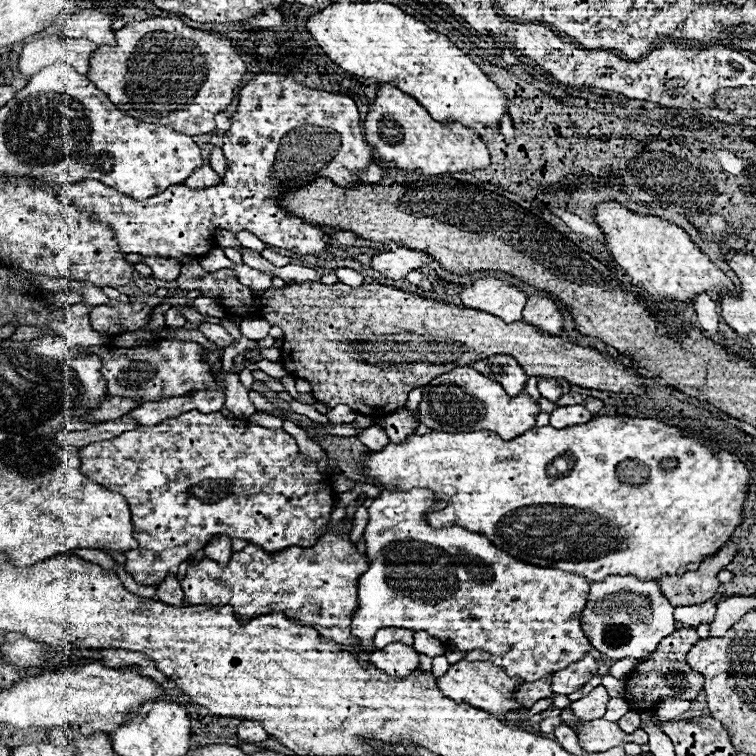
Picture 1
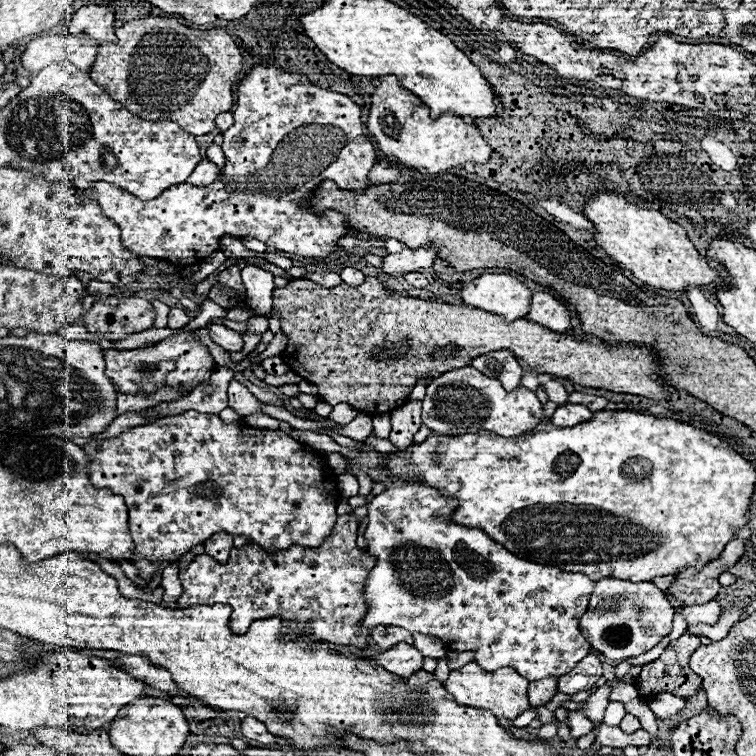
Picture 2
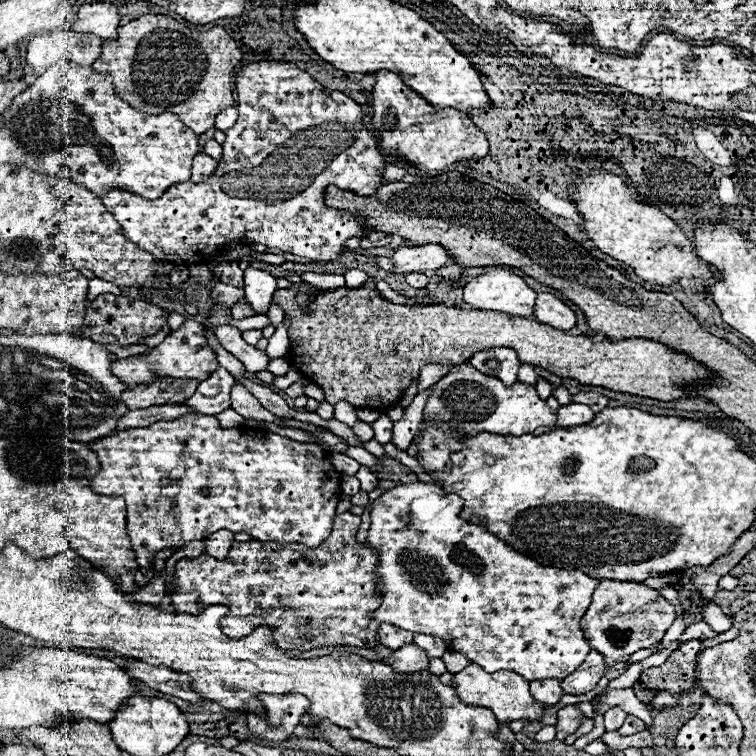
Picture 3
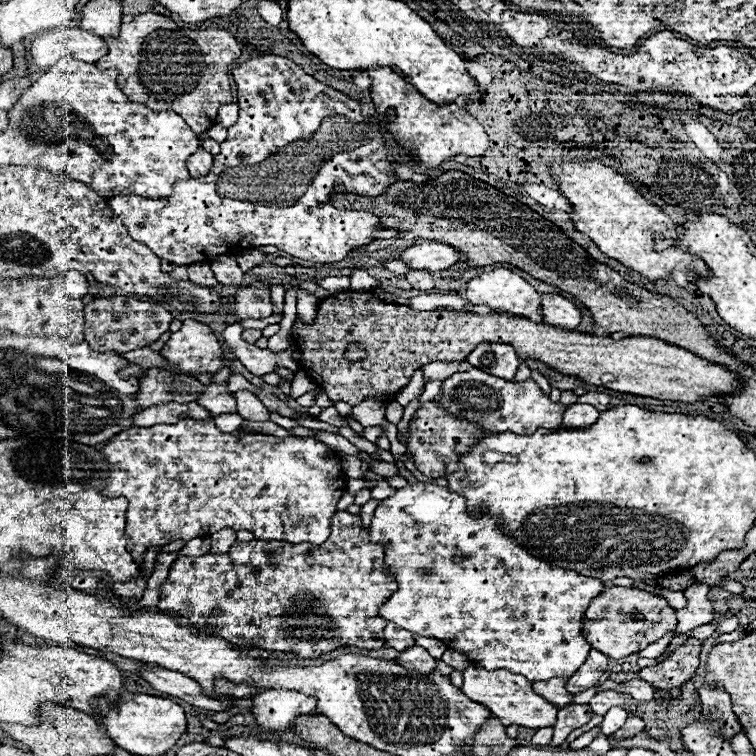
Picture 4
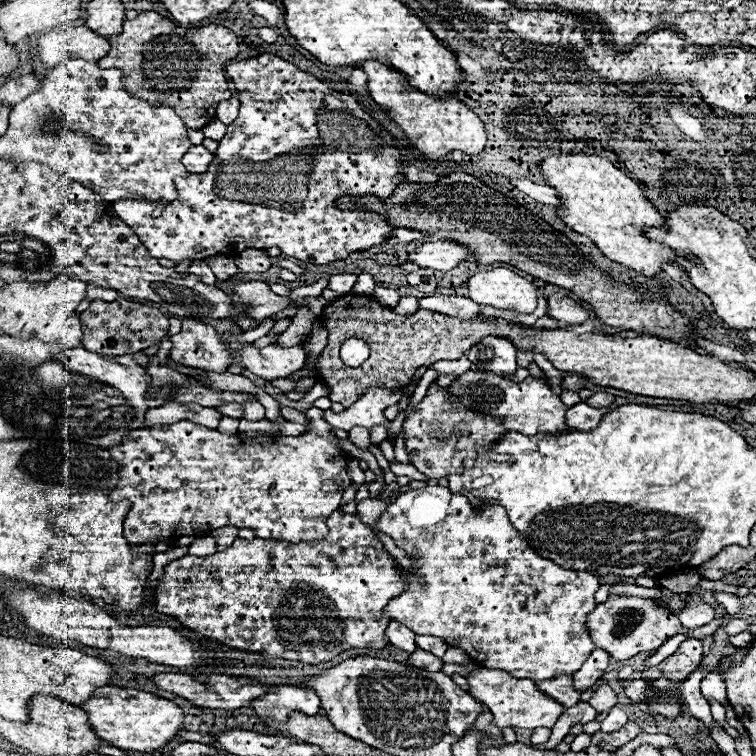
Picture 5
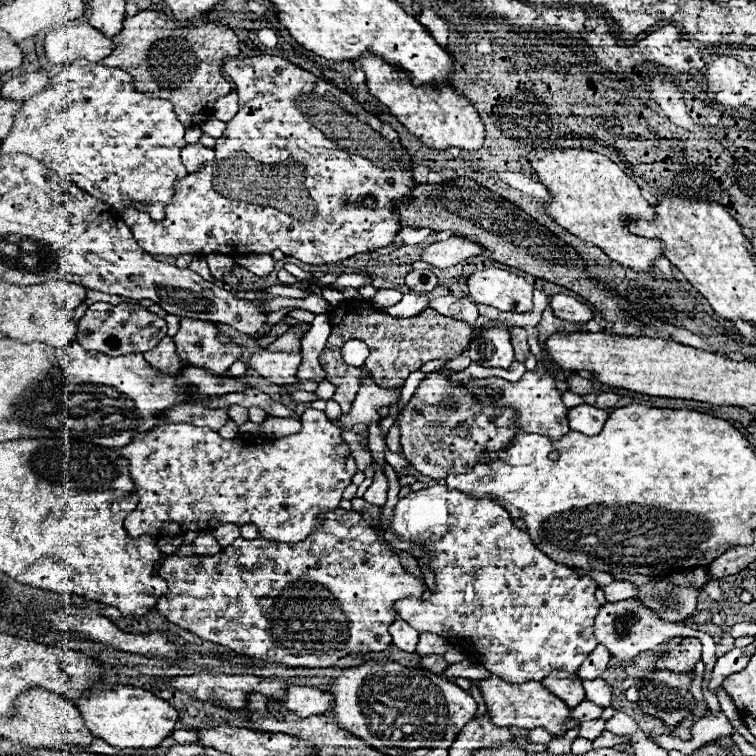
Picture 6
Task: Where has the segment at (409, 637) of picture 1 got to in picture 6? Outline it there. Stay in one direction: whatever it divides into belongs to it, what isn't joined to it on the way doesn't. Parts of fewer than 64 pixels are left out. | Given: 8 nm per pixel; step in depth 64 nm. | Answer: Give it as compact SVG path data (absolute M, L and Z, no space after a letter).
M396 620L394 624L390 624L388 632L392 636L392 644L398 646L400 650L404 650L404 652L414 652L416 650L420 634L412 626L404 624L404 620Z

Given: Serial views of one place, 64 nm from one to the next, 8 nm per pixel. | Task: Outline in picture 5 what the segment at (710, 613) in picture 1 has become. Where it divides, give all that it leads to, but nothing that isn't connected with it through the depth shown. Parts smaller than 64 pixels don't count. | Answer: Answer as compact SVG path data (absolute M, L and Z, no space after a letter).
M732 618L726 626L724 626L724 630L726 630L726 634L730 634L730 636L734 636L734 634L740 634L740 632L748 632L748 622L744 622L744 620L738 620L738 618Z

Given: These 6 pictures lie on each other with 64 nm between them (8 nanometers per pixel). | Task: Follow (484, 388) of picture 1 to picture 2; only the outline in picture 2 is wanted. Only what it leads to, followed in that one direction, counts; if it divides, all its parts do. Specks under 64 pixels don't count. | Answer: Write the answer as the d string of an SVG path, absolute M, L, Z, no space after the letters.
M472 366L444 372L426 386L422 400L422 422L436 434L464 434L490 430L504 438L520 436L534 430L542 418L542 404L534 392L520 386L516 392L506 392L498 380L482 376Z

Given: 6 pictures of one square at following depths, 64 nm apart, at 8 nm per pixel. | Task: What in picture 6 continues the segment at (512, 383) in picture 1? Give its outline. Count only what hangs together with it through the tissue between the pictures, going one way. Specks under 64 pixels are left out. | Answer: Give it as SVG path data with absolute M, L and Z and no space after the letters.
M496 320L486 322L482 328L484 332L468 346L470 360L486 368L510 368L514 362L514 348L508 328Z

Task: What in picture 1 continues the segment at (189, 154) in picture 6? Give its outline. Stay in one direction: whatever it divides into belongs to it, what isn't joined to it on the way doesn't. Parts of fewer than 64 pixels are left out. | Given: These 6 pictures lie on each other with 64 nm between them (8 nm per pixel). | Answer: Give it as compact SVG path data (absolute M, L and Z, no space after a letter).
M204 164L204 166L202 166L200 170L196 170L184 184L186 184L188 188L192 188L192 190L202 190L202 188L220 184L220 176L212 170L212 166Z

